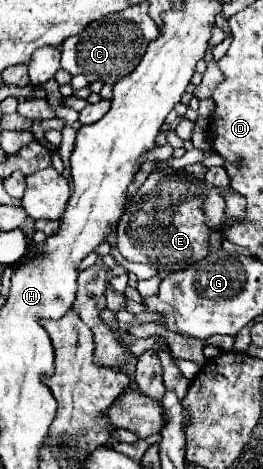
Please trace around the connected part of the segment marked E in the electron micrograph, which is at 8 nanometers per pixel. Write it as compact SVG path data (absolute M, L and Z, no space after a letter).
M163 168L147 176L139 186L137 194L129 200L125 214L117 226L117 248L129 262L143 262L159 270L161 276L167 276L177 270L185 270L189 264L195 264L211 250L211 234L225 238L233 220L243 220L247 214L246 199L235 194L229 186L223 188L225 198L225 220L219 228L211 228L205 220L205 200L207 200L205 180L187 174L185 170Z

